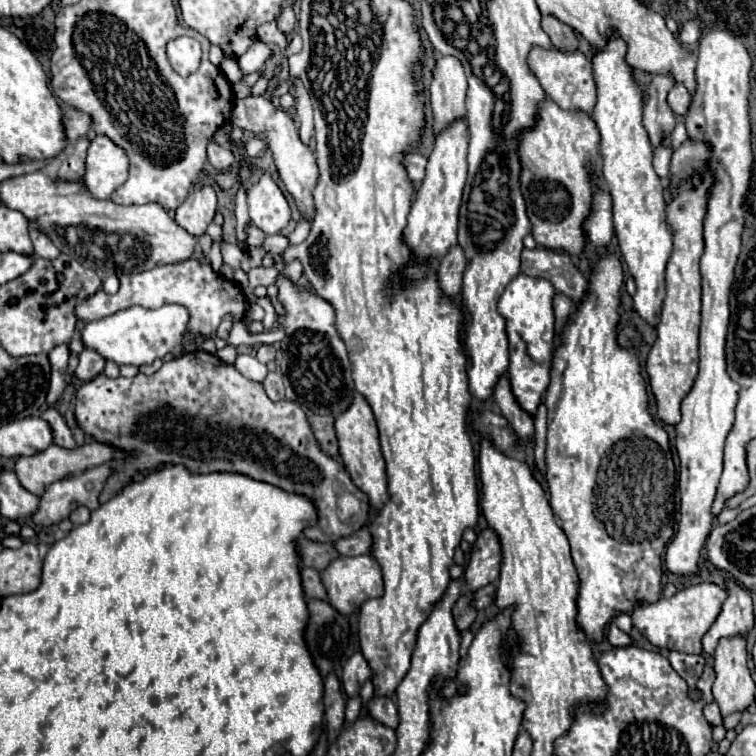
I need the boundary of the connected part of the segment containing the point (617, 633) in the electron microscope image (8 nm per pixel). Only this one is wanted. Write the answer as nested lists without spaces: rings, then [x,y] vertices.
[[[610,624],[606,638],[608,638],[608,642],[610,642],[612,646],[616,646],[616,648],[622,648],[622,646],[630,646],[630,644],[632,644],[632,638],[630,638],[626,632],[618,630],[616,624]]]

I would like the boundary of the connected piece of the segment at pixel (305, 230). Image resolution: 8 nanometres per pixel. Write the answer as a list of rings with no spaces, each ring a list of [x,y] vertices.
[[[304,217],[300,219],[297,222],[295,230],[287,236],[290,240],[290,243],[292,245],[298,245],[304,242],[309,235],[310,229],[311,223]]]

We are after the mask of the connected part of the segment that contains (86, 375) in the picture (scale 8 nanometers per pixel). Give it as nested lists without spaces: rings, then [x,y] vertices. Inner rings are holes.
[[[84,348],[80,354],[80,364],[76,368],[76,376],[86,382],[86,380],[98,376],[104,370],[104,364],[106,364],[106,360],[96,350]]]

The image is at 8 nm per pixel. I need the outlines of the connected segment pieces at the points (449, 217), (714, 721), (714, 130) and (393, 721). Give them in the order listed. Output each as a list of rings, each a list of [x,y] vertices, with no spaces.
[[[464,118],[456,120],[436,136],[434,150],[426,166],[426,178],[420,190],[416,192],[416,200],[408,216],[408,226],[404,230],[404,240],[412,248],[416,260],[426,260],[430,256],[442,258],[442,254],[446,254],[446,250],[456,244],[460,198],[468,174],[468,162],[466,162],[468,140],[470,140],[470,132]]]
[[[716,702],[706,705],[703,709],[704,717],[707,722],[712,726],[719,726],[723,723],[723,717],[720,708]]]
[[[706,28],[704,36],[700,38],[700,50],[698,50],[698,66],[696,66],[696,90],[690,102],[690,108],[686,112],[686,132],[688,138],[694,142],[708,142],[710,144],[710,158],[706,160],[706,168],[714,174],[714,184],[708,190],[708,202],[706,202],[706,218],[704,218],[704,254],[700,260],[700,274],[702,274],[702,326],[700,326],[700,372],[698,378],[690,390],[690,394],[682,400],[682,420],[676,426],[676,450],[680,458],[680,478],[678,478],[678,490],[680,490],[680,522],[678,532],[668,544],[666,550],[666,568],[676,574],[696,574],[700,550],[712,530],[712,502],[716,494],[716,486],[722,474],[722,450],[726,436],[732,430],[734,424],[734,408],[738,400],[738,384],[730,380],[726,374],[726,362],[724,362],[724,342],[726,342],[726,330],[730,320],[728,310],[728,296],[730,286],[734,282],[734,266],[740,254],[742,244],[742,230],[744,230],[744,196],[750,186],[750,168],[752,168],[752,148],[750,148],[750,68],[752,60],[748,56],[748,50],[742,46],[742,42],[732,36],[730,32],[722,30],[710,30]]]
[[[374,698],[370,704],[368,704],[368,710],[370,710],[370,716],[374,720],[378,720],[380,724],[396,730],[398,724],[400,724],[400,716],[398,716],[398,708],[396,704],[390,700],[390,698]]]

